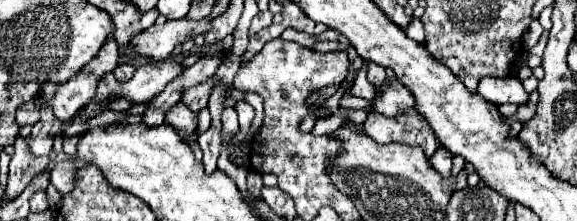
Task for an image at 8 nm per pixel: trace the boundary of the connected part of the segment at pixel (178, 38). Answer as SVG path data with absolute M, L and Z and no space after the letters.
M210 18L202 20L168 20L162 26L154 24L146 32L134 36L130 48L134 48L138 54L154 58L154 60L166 60L174 46L182 44L186 38L196 38L198 34L206 34L210 30Z

